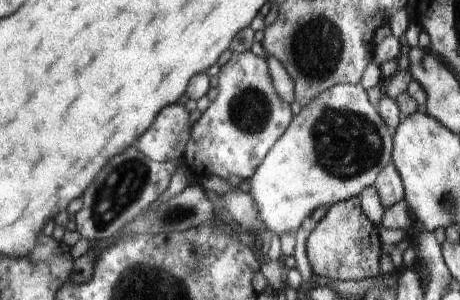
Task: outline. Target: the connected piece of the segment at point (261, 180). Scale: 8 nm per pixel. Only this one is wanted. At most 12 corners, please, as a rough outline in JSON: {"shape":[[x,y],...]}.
{"shape":[[360,83],[294,115],[248,181],[273,236],[393,162]]}

